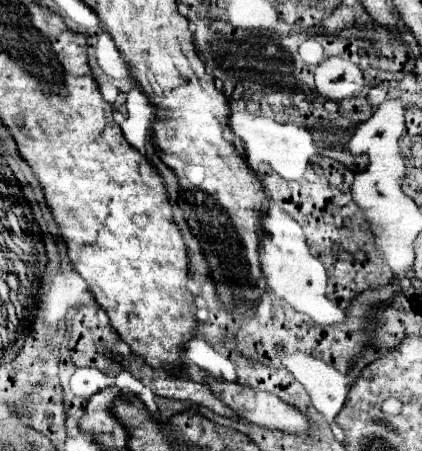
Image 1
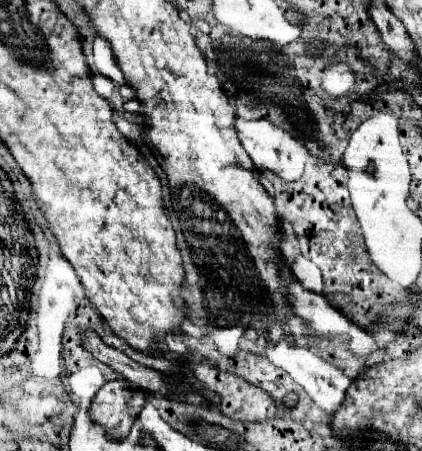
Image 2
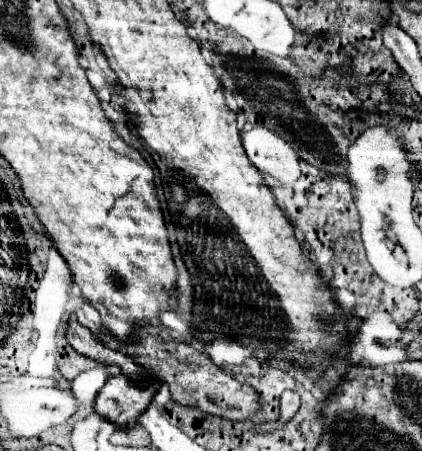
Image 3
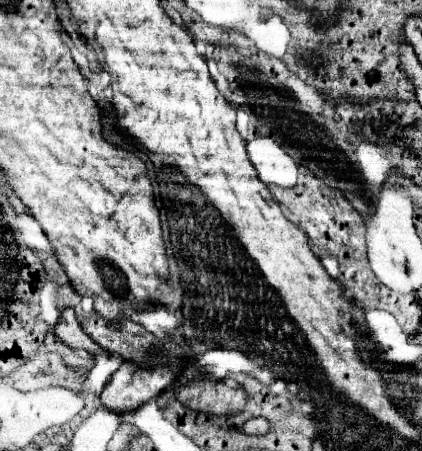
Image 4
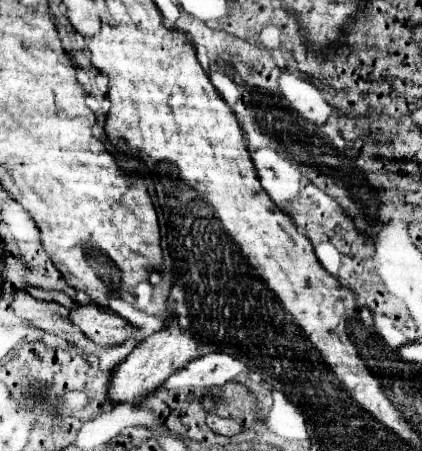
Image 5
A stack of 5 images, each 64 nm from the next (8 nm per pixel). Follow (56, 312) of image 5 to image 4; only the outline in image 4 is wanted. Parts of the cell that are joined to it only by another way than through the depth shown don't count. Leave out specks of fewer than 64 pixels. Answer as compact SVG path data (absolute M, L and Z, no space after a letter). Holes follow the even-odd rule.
M66 308L62 310L60 314L60 320L54 324L52 332L56 336L60 336L64 342L68 342L70 346L74 348L82 348L86 350L88 354L98 354L98 352L104 352L98 344L92 344L86 336L86 332L80 328L78 320L76 320L76 314L74 314L74 308Z

